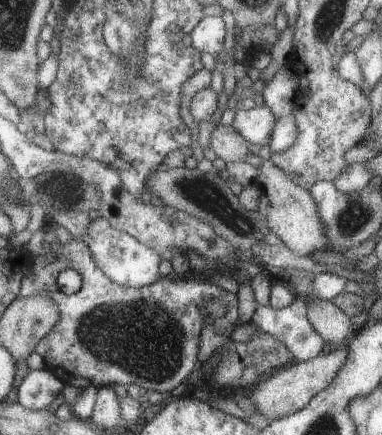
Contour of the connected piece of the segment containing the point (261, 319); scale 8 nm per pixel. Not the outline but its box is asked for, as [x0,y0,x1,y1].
[252,297,325,360]

